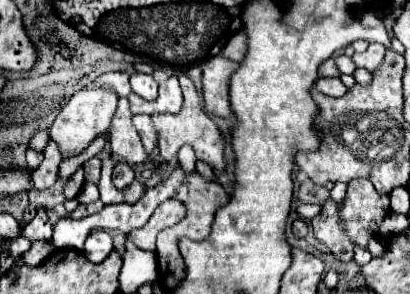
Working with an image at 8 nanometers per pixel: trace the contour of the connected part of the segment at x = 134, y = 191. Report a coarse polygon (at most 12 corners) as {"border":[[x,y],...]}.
{"border":[[140,179],[124,189],[126,203],[136,203],[146,191]]}

